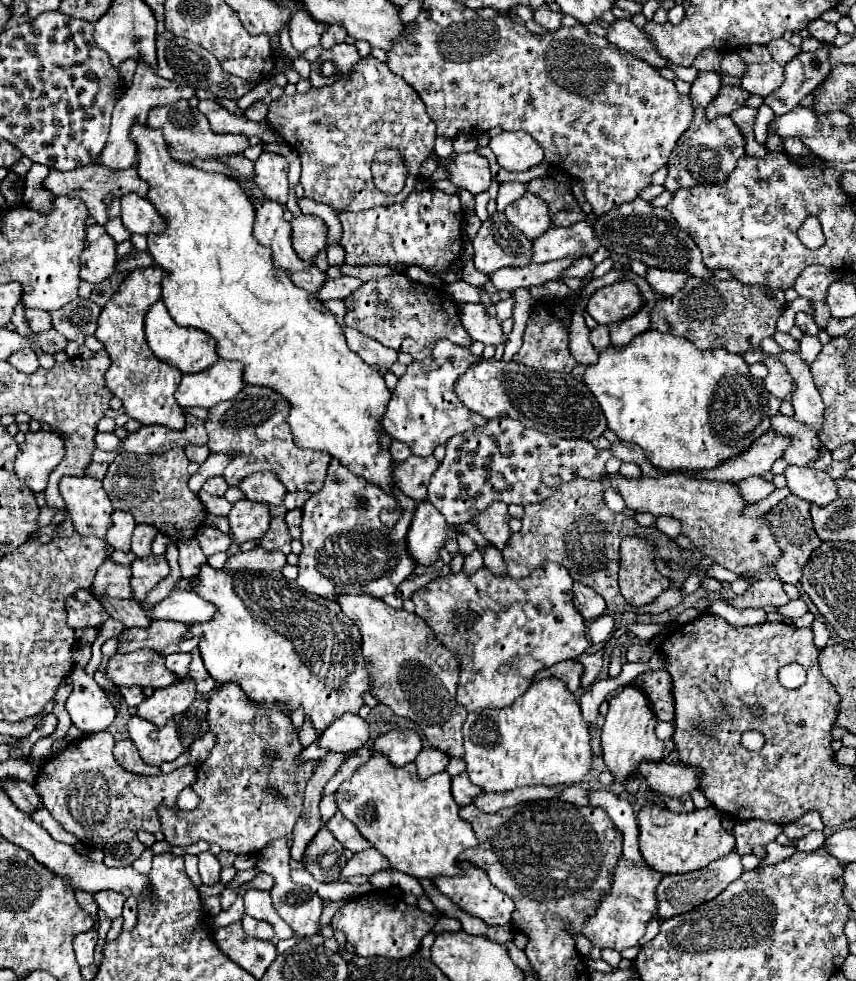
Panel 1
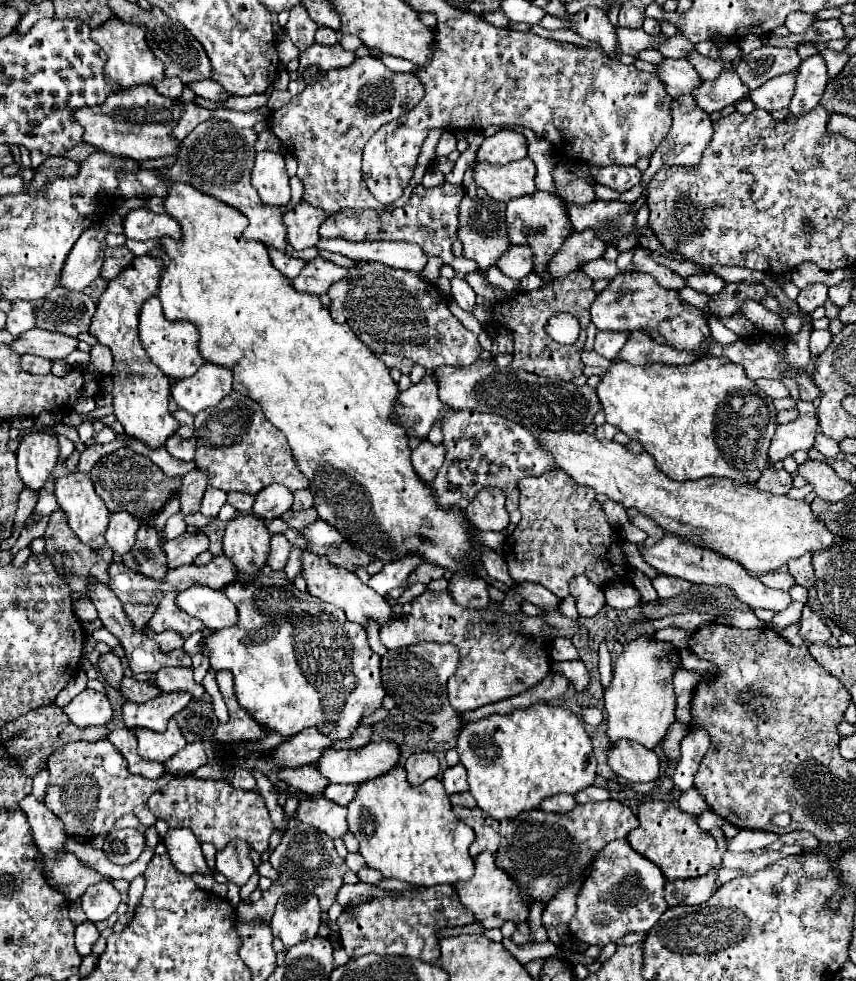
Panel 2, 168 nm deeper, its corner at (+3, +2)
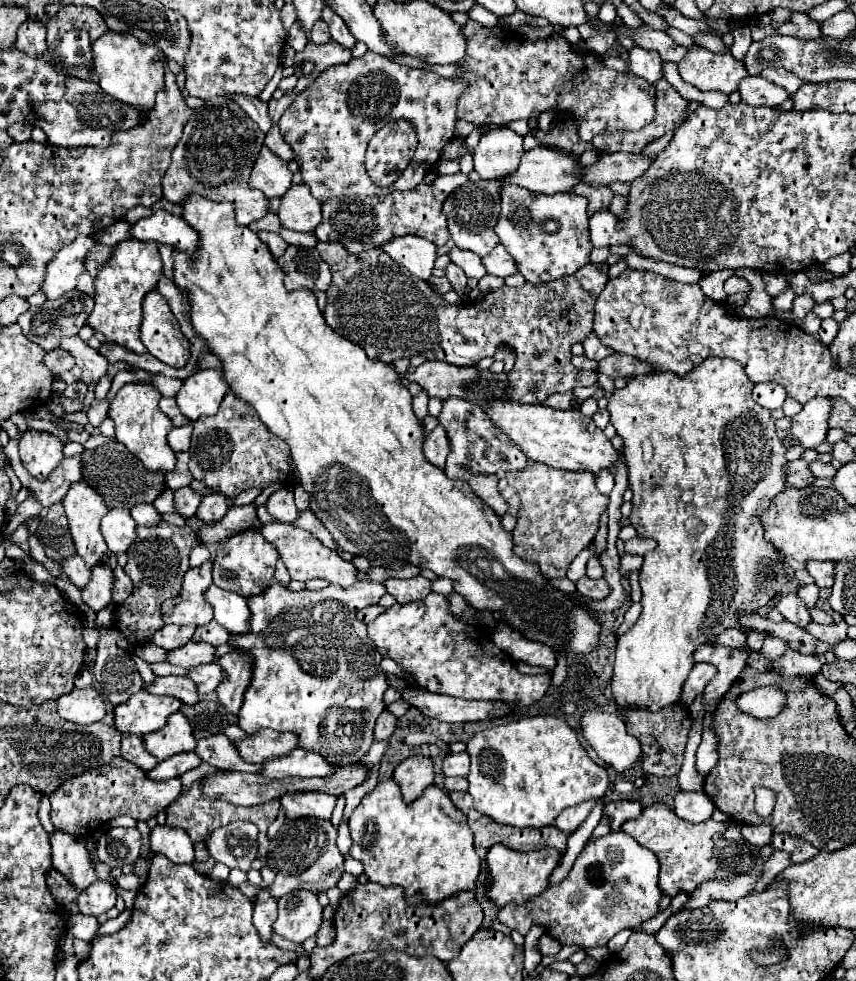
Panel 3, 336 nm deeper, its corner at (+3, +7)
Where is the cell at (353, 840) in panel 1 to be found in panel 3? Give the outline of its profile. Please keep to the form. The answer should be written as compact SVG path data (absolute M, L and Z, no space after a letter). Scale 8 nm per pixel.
M319 791L293 793L293 795L281 797L281 805L289 819L299 819L299 817L331 819L335 803L337 803L335 795L327 795L327 793L319 793Z

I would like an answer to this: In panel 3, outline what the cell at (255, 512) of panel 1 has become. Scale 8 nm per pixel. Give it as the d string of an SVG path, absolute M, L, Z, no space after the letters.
M257 529L241 531L217 545L213 559L213 583L227 591L235 591L243 597L263 593L273 581L277 559L279 559L277 549L271 543L267 543Z

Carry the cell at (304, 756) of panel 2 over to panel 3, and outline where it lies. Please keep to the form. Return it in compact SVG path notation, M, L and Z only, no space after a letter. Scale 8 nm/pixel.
M259 731L253 737L245 737L235 747L247 763L267 763L271 759L287 757L293 749L297 749L297 743L299 735L295 733Z

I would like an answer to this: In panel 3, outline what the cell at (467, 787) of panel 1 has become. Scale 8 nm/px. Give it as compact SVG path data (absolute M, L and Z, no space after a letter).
M449 753L443 761L445 777L467 777L469 773L469 755L467 753Z

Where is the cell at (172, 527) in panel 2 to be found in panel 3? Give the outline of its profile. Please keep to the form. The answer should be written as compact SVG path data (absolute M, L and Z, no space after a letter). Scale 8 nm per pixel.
M141 503L141 505L133 507L131 509L131 517L135 519L137 525L145 525L145 527L151 527L151 525L157 525L157 523L163 521L161 513L149 503Z

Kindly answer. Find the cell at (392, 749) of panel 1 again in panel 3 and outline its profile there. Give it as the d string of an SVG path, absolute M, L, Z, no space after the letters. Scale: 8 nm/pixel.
M295 749L285 759L275 759L263 765L265 777L331 777L337 765L329 763L323 755L307 749Z

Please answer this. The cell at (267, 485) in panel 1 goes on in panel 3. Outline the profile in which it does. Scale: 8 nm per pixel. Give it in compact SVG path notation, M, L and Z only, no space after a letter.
M281 487L275 491L267 503L265 503L269 515L281 523L293 523L299 517L299 511L293 503L293 489L291 487Z

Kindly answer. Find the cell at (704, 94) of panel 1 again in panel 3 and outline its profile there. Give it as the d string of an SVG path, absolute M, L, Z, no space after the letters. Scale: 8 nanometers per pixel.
M633 47L629 53L629 69L637 77L647 79L651 85L663 79L663 65L665 61L659 57L657 51L645 51L641 47Z

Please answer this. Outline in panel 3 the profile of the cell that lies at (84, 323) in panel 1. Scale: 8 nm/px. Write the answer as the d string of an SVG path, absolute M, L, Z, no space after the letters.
M73 289L65 295L61 295L59 299L45 301L43 305L37 305L37 307L29 307L29 311L23 313L17 323L29 341L41 345L45 351L51 351L57 347L61 337L77 335L77 331L87 323L87 317L91 311L93 311L93 299L89 295Z

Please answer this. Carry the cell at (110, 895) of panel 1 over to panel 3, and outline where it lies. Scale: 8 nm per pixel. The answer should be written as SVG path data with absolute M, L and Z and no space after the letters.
M95 881L87 889L81 891L77 897L79 911L85 915L101 915L115 907L117 901L117 891L115 885L109 881Z

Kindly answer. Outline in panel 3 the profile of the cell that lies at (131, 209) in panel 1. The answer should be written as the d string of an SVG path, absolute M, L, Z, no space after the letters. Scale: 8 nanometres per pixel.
M155 211L151 217L139 219L131 225L129 235L139 241L157 241L175 245L179 251L197 251L197 233L177 215L169 211Z

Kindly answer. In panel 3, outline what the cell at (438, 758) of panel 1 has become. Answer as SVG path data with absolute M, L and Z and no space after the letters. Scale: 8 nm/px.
M411 755L395 767L393 777L401 785L405 801L415 801L433 783L433 761L425 755Z

